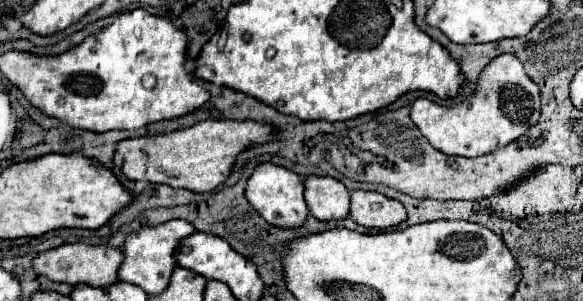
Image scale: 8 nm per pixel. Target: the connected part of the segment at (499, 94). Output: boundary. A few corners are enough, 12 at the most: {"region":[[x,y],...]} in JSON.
{"region":[[494,57],[470,99],[414,99],[410,119],[446,155],[480,157],[540,115],[538,85]]}

